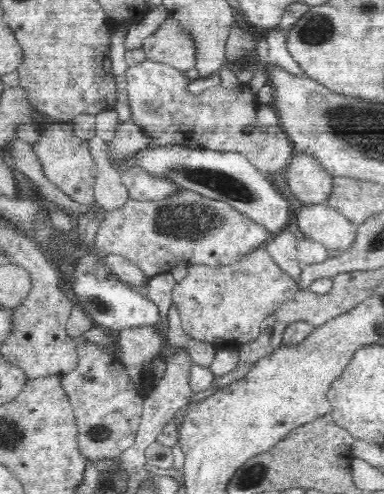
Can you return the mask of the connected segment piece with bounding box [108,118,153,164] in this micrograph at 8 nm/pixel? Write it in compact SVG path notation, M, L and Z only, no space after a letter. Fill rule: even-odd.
M131 120L120 122L115 130L113 139L109 142L109 154L115 164L120 164L134 156L137 152L148 147L151 136L144 134L143 130Z

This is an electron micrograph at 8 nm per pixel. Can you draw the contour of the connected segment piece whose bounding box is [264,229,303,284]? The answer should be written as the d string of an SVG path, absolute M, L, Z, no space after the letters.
M288 229L273 235L273 237L264 244L264 248L269 252L272 260L294 281L299 281L302 270L302 262L297 253L297 244L299 239Z

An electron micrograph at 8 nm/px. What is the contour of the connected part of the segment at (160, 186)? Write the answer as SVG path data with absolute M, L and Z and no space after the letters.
M141 168L126 170L120 175L120 179L127 189L129 198L132 200L164 200L178 190L183 190L174 182L166 178L157 178Z

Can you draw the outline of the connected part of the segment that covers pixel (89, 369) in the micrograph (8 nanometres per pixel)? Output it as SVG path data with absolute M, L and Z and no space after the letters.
M90 340L76 346L78 366L61 377L77 422L77 441L87 460L118 458L134 444L142 418L143 396L131 381L125 366L112 353Z

